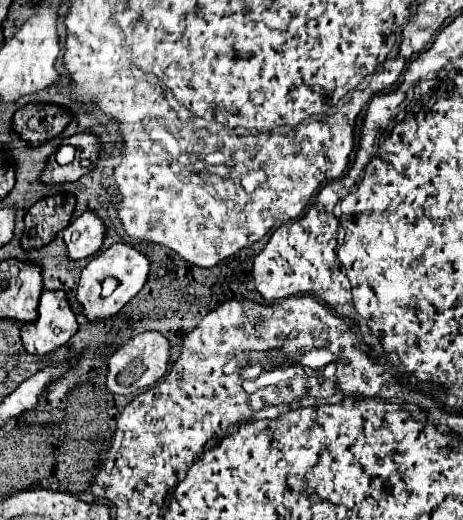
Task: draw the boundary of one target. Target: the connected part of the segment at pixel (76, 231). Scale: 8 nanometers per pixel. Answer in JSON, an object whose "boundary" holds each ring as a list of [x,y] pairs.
{"boundary":[[[88,211],[74,219],[62,233],[62,241],[66,237],[66,253],[68,259],[86,259],[100,251],[104,239],[104,223],[96,217],[96,213]]]}

